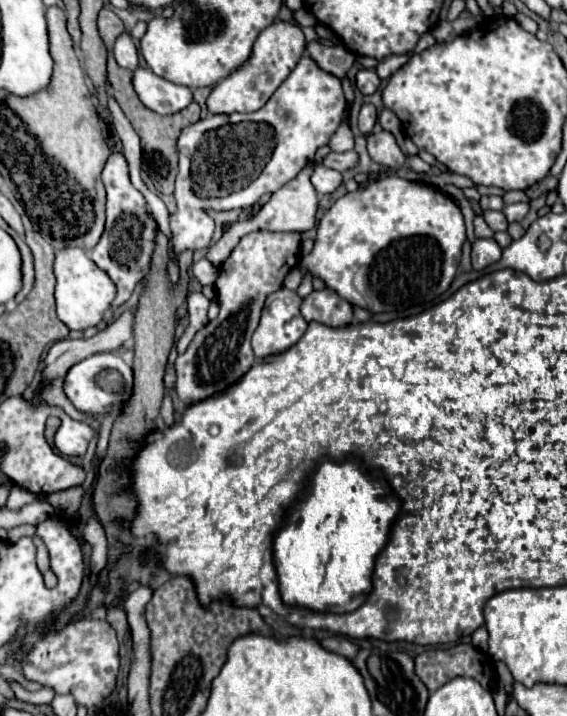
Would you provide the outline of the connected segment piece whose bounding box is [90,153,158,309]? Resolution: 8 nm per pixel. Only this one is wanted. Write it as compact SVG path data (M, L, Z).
M112 153L108 157L104 171L102 171L102 183L108 193L106 229L104 229L98 245L90 251L90 257L114 281L118 293L116 293L116 299L112 301L112 309L118 309L122 303L126 303L130 299L134 287L150 271L158 223L156 223L156 217L148 211L144 195L132 185L130 175L128 175L128 163L122 153Z

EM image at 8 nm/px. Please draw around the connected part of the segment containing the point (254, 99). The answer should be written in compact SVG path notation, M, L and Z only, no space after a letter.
M274 21L270 27L266 27L256 43L254 43L254 53L252 57L236 69L230 77L214 85L212 93L208 95L208 111L210 113L252 113L258 111L270 97L272 93L280 87L280 83L292 73L296 67L298 59L305 53L306 41L304 33L296 23L286 23L286 21Z

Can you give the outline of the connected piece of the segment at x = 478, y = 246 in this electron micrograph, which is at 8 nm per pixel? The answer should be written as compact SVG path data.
M476 239L472 243L472 267L482 271L484 267L496 263L500 259L500 245L494 239Z

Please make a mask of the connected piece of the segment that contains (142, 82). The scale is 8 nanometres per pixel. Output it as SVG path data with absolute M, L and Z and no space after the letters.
M136 67L132 71L132 85L140 101L160 115L174 115L192 103L192 91L188 87L170 83L148 67Z

